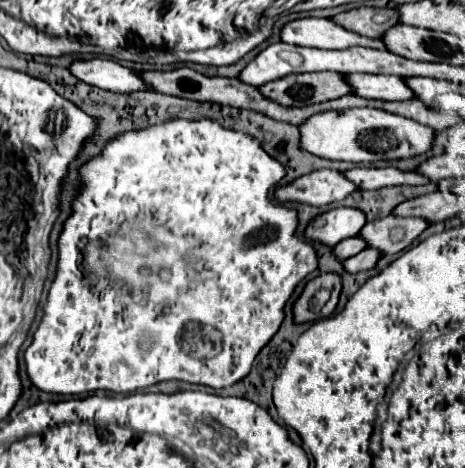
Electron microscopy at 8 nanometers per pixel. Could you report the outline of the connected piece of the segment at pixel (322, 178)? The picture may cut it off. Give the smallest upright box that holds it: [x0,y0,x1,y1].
[276,170,356,206]

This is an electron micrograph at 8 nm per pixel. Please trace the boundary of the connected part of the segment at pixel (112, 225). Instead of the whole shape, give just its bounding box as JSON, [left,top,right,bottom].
[24,120,318,394]

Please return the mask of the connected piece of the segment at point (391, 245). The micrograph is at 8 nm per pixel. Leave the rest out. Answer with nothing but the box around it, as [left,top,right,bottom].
[358,214,428,256]

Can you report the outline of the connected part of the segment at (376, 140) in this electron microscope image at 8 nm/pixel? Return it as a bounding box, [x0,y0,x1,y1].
[300,108,434,162]

